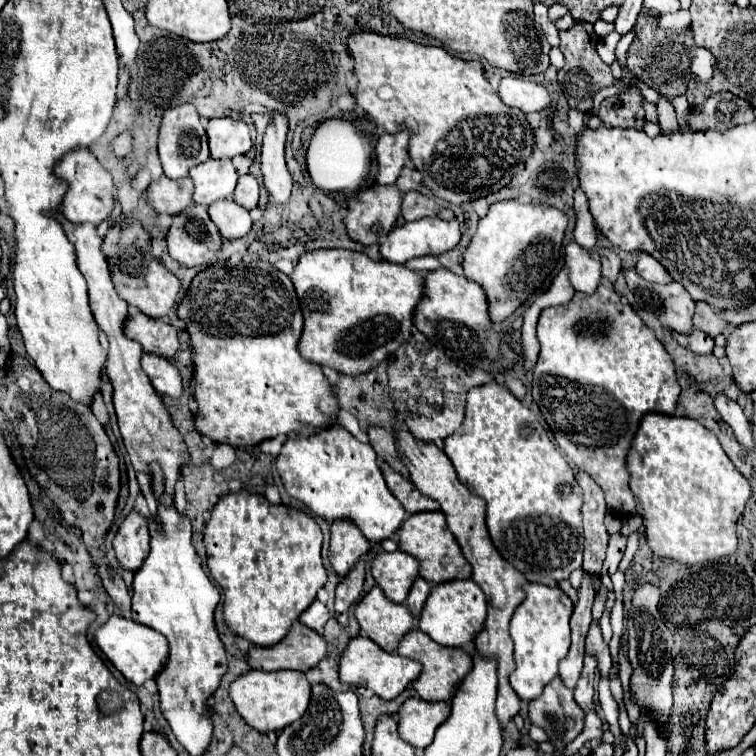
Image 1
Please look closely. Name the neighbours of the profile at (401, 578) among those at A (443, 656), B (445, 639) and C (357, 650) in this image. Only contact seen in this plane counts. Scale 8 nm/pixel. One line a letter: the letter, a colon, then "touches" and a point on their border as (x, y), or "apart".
A: apart
B: apart
C: apart

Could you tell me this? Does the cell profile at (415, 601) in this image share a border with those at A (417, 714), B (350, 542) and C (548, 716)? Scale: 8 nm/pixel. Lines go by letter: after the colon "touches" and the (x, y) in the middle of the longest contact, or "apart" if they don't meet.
A: apart
B: apart
C: apart

